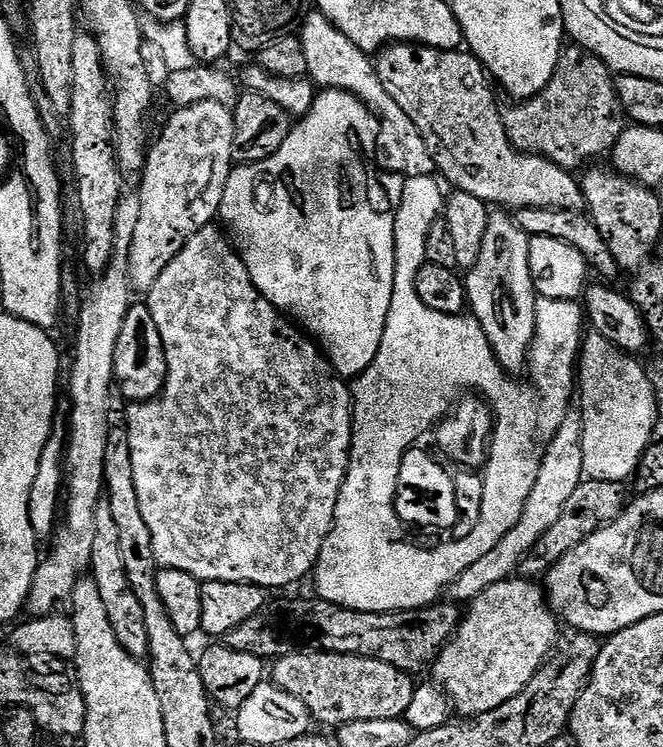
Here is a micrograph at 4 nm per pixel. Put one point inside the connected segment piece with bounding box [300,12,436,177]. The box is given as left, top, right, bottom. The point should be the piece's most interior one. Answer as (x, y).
(333, 61)

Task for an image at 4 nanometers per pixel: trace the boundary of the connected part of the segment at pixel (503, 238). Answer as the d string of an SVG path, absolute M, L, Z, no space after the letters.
M493 211L488 217L486 238L482 238L478 262L474 262L474 266L466 272L468 308L482 326L496 361L509 374L525 371L536 333L538 293L530 274L529 239L507 211Z

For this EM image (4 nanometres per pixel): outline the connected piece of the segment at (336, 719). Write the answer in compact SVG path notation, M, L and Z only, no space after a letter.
M291 652L281 656L271 665L270 680L277 688L286 690L286 694L294 694L294 698L298 698L302 706L306 706L306 710L317 725L326 724L333 728L371 719L401 719L410 706L416 685L409 673L398 670L389 663L360 655L342 655L333 652Z

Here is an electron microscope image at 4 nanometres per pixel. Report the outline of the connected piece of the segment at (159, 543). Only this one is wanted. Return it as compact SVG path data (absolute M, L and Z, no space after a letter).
M209 226L207 228L202 228L198 234L194 234L194 238L190 238L190 242L186 242L186 246L182 246L182 250L174 258L174 262L170 262L170 266L166 266L166 270L162 270L162 275L158 277L158 282L154 282L152 289L146 293L146 303L150 310L150 314L154 314L154 323L158 326L158 334L162 334L162 346L166 350L166 366L168 367L166 386L162 389L159 396L155 396L152 400L147 400L141 404L129 403L127 405L128 421L126 421L126 427L128 430L128 437L130 438L130 458L134 462L134 486L138 490L138 506L142 506L142 518L146 518L146 526L150 529L150 538L154 542L154 554L156 555L157 565L165 568L173 568L174 570L186 570L186 574L194 574L194 578L198 578L202 582L205 580L217 580L218 582L246 582L247 584L257 584L257 586L265 590L284 588L287 584L298 583L307 572L309 575L309 573L315 569L316 560L320 556L322 546L326 542L326 538L332 529L334 510L338 506L338 494L342 490L344 479L348 473L348 459L352 453L351 387L346 383L345 377L340 376L334 371L332 363L328 361L327 355L325 355L315 339L305 335L289 317L279 312L279 310L256 289L254 282L250 278L250 270L246 270L242 258L236 252L236 249L232 247L229 237L225 235L219 227Z

